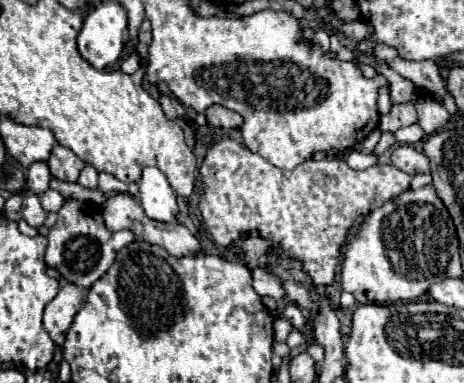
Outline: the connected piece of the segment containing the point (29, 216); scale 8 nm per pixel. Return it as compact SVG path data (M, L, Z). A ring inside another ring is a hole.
M24 195L22 197L22 217L30 227L42 227L44 219L46 219L46 211L40 205L40 197L38 195Z

